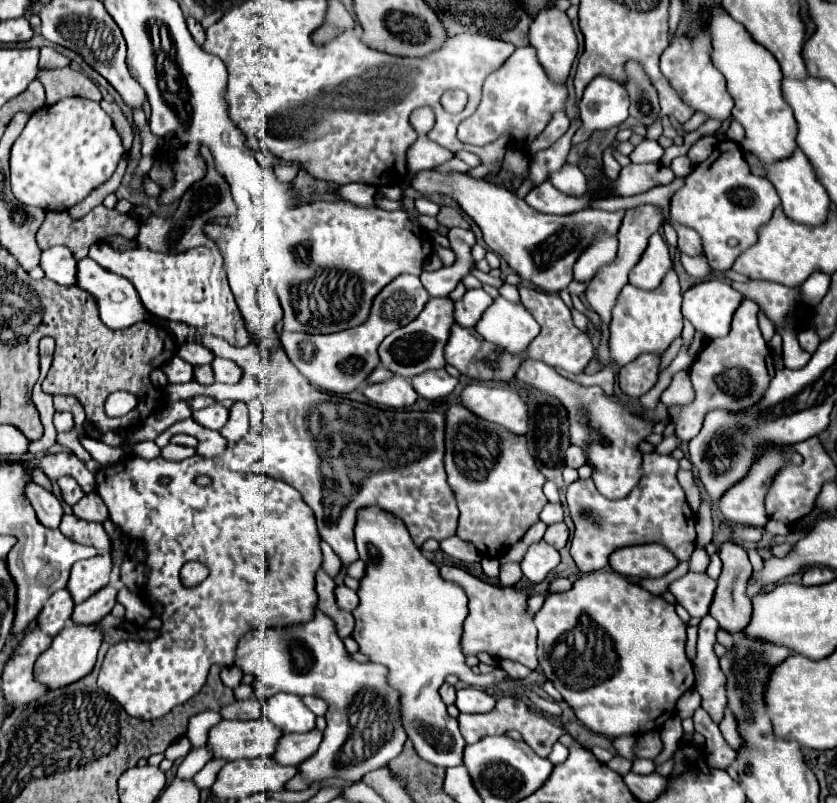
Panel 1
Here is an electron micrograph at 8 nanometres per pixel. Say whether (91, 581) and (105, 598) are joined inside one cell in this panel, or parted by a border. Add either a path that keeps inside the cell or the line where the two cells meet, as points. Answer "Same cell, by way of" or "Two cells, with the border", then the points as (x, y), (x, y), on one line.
Two cells, with the border (75, 604), (83, 603), (86, 599), (88, 599), (88, 597), (95, 595), (96, 591), (103, 589), (106, 585), (109, 585), (113, 582)

